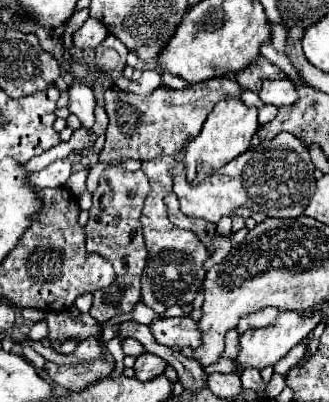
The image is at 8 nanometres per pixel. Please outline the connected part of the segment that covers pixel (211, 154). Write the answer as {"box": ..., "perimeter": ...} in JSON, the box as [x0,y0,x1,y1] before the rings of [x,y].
{"box":[184,97,258,181],"perimeter":[[[236,97],[222,99],[214,107],[214,111],[208,115],[208,119],[206,119],[200,135],[186,143],[186,149],[184,149],[184,165],[186,165],[188,179],[192,181],[196,177],[196,163],[198,161],[206,163],[212,169],[220,169],[228,161],[232,161],[234,157],[238,157],[240,153],[248,151],[250,149],[250,141],[252,141],[252,137],[254,137],[256,131],[258,131],[258,109],[256,107],[246,107]]]}

